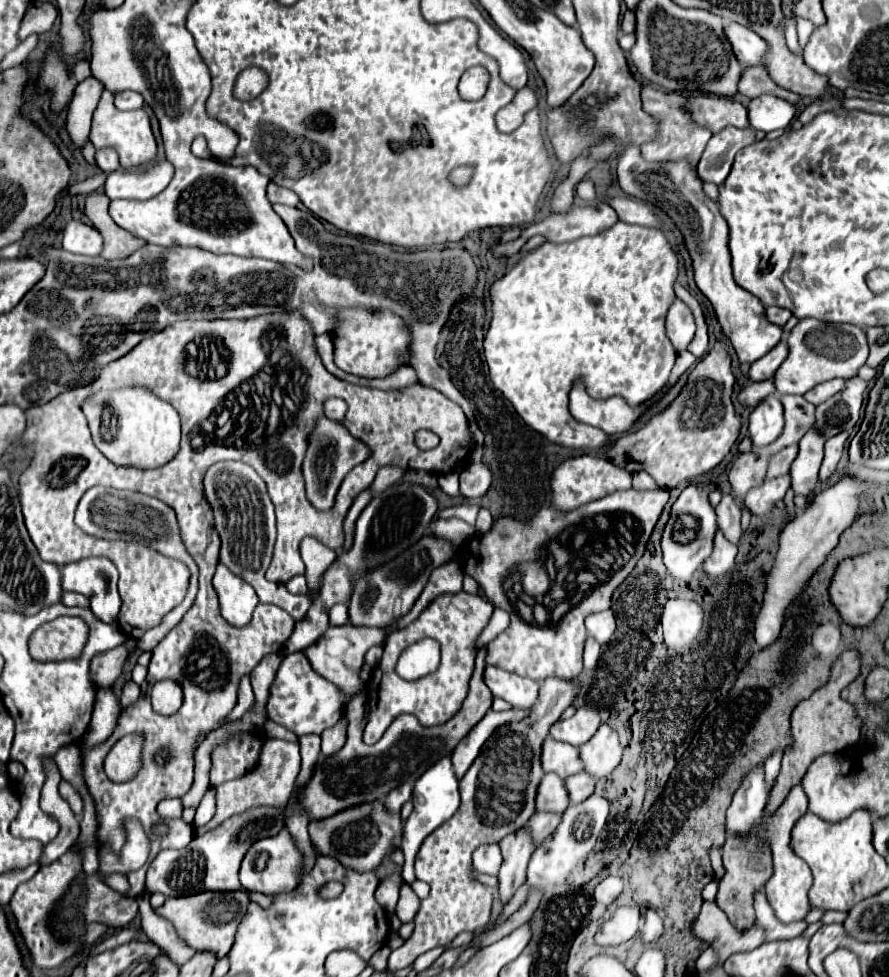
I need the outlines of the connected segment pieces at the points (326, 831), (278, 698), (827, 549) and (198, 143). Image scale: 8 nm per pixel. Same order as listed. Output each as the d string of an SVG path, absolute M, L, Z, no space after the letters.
M360 804L350 806L346 810L336 812L330 818L322 820L310 820L308 832L314 848L320 856L330 856L338 860L342 866L352 868L356 872L370 872L376 870L386 854L394 850L402 836L404 820L400 818L400 812L392 814L386 810L384 804Z
M302 652L288 654L276 674L276 680L270 688L270 700L268 700L268 720L282 724L284 728L292 730L294 734L320 734L324 728L330 728L336 724L336 720L342 716L344 700L338 688L330 684L326 678L314 672L308 658L302 656Z
M848 472L842 476L840 482L816 494L810 506L786 524L780 534L780 550L776 554L776 564L768 576L764 606L756 618L754 638L760 648L770 646L778 638L778 632L782 630L782 612L786 612L790 596L794 596L794 592L802 592L806 576L810 576L810 572L814 572L814 568L818 568L818 564L826 560L826 556L836 548L840 534L854 524L860 514L860 498L870 490L870 486L870 482L862 482Z
M204 136L194 138L194 142L192 142L192 152L198 154L200 158L212 158L212 154L210 154L210 150L208 150L208 144L206 144L206 138L204 138Z

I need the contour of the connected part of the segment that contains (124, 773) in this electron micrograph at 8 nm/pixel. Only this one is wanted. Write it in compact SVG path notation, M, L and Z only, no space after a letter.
M128 734L116 742L104 762L104 770L114 782L132 780L142 768L142 752L146 738L144 734Z

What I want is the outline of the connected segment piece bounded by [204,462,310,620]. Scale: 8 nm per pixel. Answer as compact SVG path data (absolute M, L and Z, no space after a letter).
M218 462L208 468L204 476L204 490L214 510L216 530L222 538L220 562L226 564L234 574L250 582L260 602L276 604L284 608L294 620L302 620L302 616L306 616L306 608L310 608L310 598L292 594L284 584L274 584L264 578L264 572L272 560L272 548L276 540L274 506L268 498L264 480L254 472L254 468L244 462Z

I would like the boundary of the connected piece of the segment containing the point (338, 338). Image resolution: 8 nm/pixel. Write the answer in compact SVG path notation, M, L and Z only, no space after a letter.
M346 308L340 312L340 324L334 330L334 362L344 372L364 378L384 378L404 364L410 356L410 334L404 322L392 312L372 314Z

